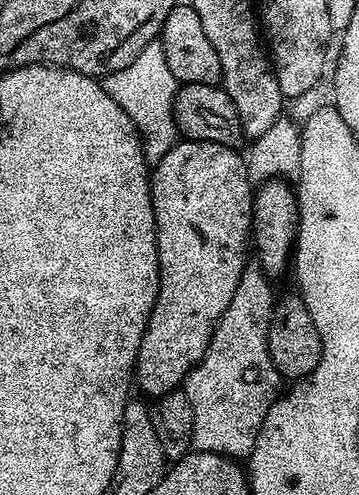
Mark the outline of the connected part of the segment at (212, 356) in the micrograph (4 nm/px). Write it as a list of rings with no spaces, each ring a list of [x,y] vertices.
[[[245,267],[242,278],[238,282],[238,290],[234,290],[234,298],[230,298],[230,306],[226,306],[222,318],[216,323],[206,354],[193,366],[183,382],[182,390],[194,414],[192,447],[197,452],[213,452],[233,458],[251,456],[258,434],[262,430],[262,422],[270,406],[281,395],[282,377],[280,371],[274,366],[268,349],[268,331],[272,321],[272,311],[276,308],[278,299],[278,293],[272,289],[271,283],[273,284],[273,281],[263,268]]]

